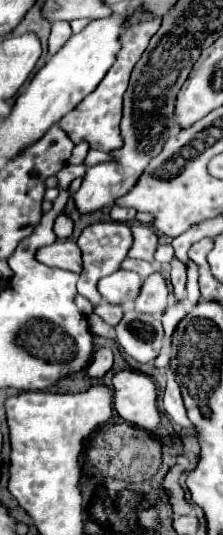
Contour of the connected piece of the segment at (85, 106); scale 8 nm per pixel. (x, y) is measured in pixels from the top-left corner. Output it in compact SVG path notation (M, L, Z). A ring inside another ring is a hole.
M151 20L151 22L139 22L131 28L127 28L127 38L121 40L121 50L117 52L117 60L111 66L111 70L105 74L105 78L101 80L101 84L67 116L61 118L59 126L63 128L63 132L75 142L89 142L89 148L93 150L103 150L103 152L113 152L117 148L121 148L123 138L119 132L119 122L121 122L121 108L123 108L123 94L127 90L129 84L129 74L133 70L133 66L139 62L141 54L145 52L149 40L153 38L153 34L159 30L161 20Z

